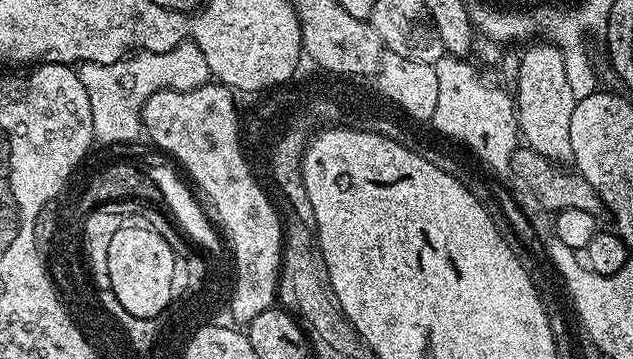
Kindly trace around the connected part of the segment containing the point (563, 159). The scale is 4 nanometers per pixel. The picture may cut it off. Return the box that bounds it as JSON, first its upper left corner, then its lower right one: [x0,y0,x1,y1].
[515,43,576,163]

